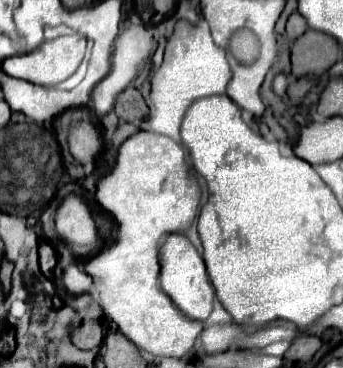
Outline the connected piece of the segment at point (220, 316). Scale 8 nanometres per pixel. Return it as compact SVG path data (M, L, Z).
M217 302L217 304L215 304L215 308L213 308L213 312L211 312L211 318L205 322L205 328L215 326L215 324L225 324L225 322L231 322L231 320L229 320L229 316L225 318L225 312L223 312L221 304Z

